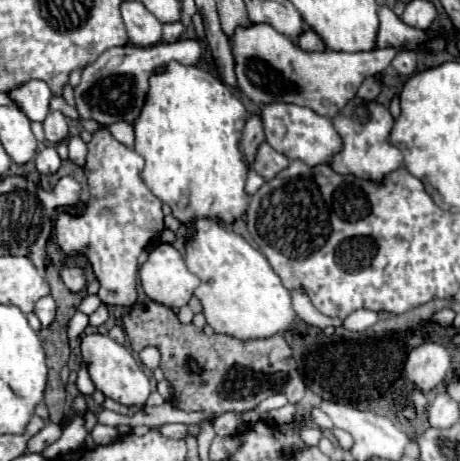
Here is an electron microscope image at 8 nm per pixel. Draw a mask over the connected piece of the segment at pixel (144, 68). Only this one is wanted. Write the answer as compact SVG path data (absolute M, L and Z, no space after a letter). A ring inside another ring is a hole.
M177 40L173 44L161 42L147 48L139 48L133 44L109 48L103 52L93 64L89 64L83 74L79 86L75 86L75 108L81 118L95 120L99 124L113 124L117 120L127 120L133 124L141 104L145 102L145 94L149 90L149 76L151 72L167 62L181 62L181 64L195 64L203 56L203 46L197 40Z

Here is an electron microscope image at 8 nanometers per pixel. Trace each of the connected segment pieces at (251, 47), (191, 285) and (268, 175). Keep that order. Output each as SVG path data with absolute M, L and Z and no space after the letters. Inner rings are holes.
M269 24L237 26L229 36L231 52L235 58L235 74L239 90L255 104L263 106L269 102L287 102L297 106L309 106L321 116L333 118L359 90L361 82L369 76L381 74L399 48L375 48L369 52L301 52L291 38L279 34Z
M159 244L149 252L147 262L139 268L139 278L151 300L173 310L185 306L199 284L197 276L187 270L181 252L171 244Z
M263 142L257 150L255 162L253 162L253 170L263 176L265 180L273 180L281 170L285 170L289 166L289 160L285 154L273 150L267 142Z

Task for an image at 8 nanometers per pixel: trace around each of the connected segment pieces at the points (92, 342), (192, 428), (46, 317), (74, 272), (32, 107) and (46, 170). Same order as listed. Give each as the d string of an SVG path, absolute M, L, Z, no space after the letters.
M101 332L89 334L81 340L81 356L87 362L89 376L95 382L97 390L101 390L107 398L111 398L123 406L137 406L139 410L145 406L145 402L151 394L149 378L123 344L111 340L107 334L101 334Z
M165 424L159 428L159 432L167 438L173 438L173 440L185 440L187 436L199 436L201 428L199 424Z
M45 296L45 298L41 298L37 302L35 314L37 314L37 318L39 318L43 328L47 328L55 320L55 310L57 310L57 306L55 306L55 300L51 296Z
M65 268L61 276L63 276L67 288L73 292L79 292L85 286L85 276L83 276L81 268Z
M29 80L25 82L21 88L13 90L9 94L13 100L17 100L19 104L23 104L23 112L29 120L37 120L43 122L45 116L49 114L49 98L51 98L51 90L43 80Z
M45 146L45 148L37 154L37 160L35 160L35 162L37 162L37 170L39 170L41 174L53 174L53 172L57 172L59 166L61 166L61 158L59 158L55 146Z

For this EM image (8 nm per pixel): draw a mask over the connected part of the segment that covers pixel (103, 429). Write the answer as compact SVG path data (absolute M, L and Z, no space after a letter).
M97 424L91 432L95 444L111 444L113 440L119 438L119 430L115 426L105 426L105 424Z

